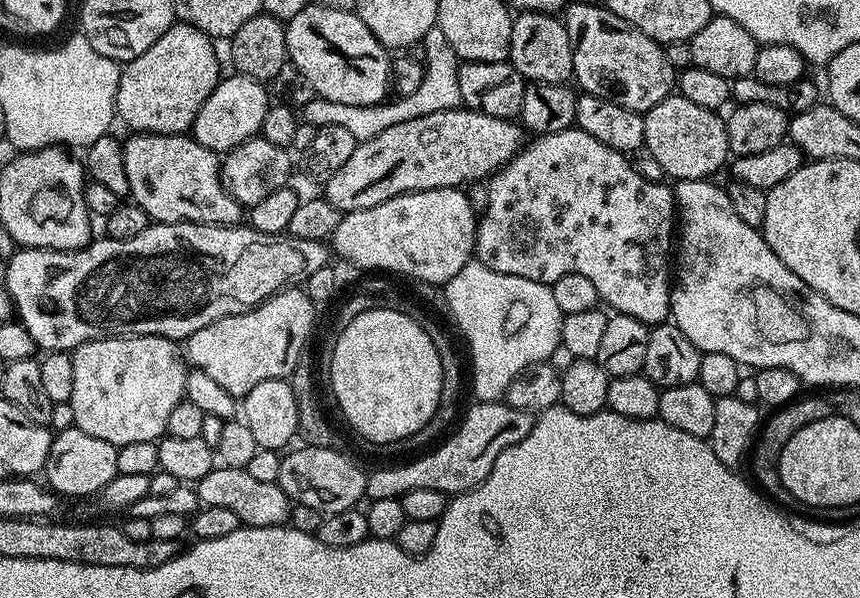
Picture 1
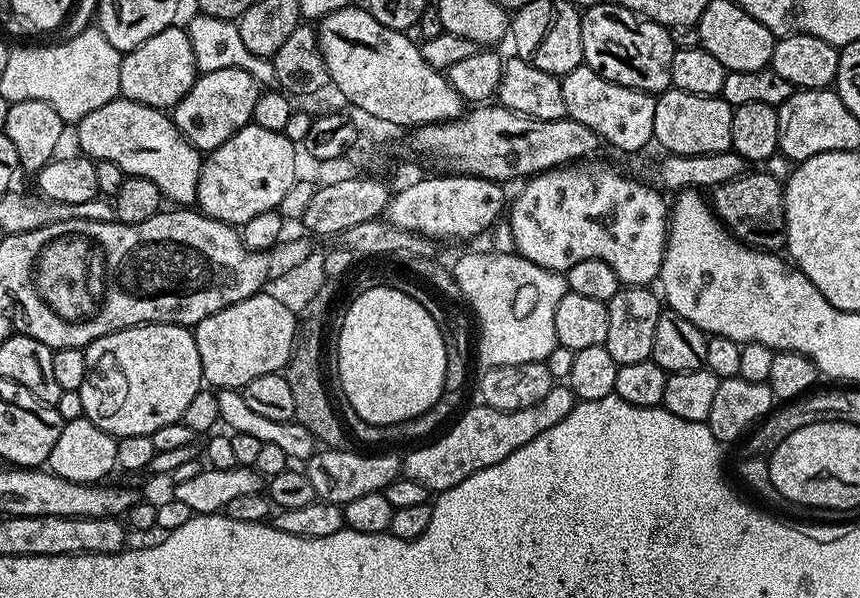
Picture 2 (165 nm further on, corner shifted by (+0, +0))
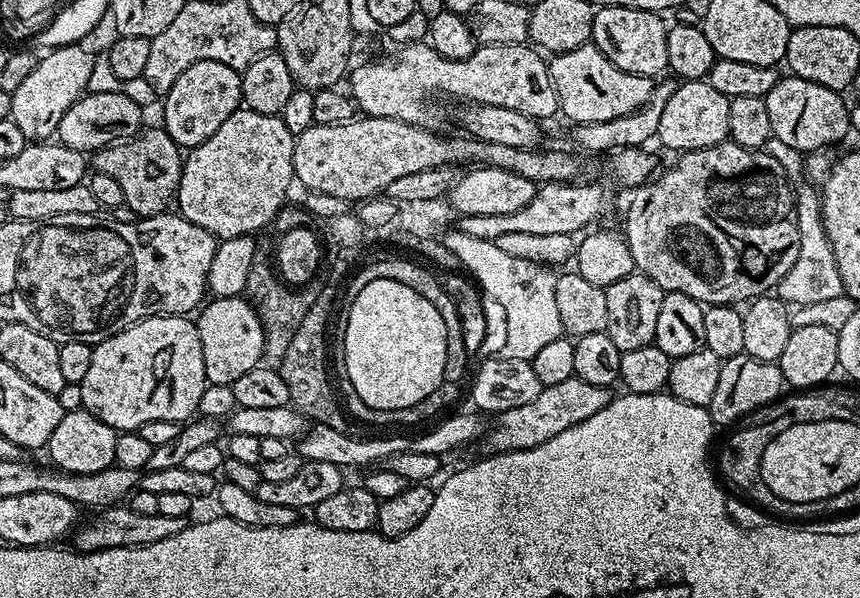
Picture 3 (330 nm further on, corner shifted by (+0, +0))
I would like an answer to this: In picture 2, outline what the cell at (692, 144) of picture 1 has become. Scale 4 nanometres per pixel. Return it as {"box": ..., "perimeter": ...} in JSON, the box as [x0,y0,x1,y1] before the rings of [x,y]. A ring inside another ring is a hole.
{"box":[654,87,733,156],"perimeter":[[[670,87],[656,96],[654,106],[654,140],[664,147],[665,153],[674,156],[686,154],[718,154],[732,147],[732,110],[733,107],[717,96],[699,96],[684,93]]]}

